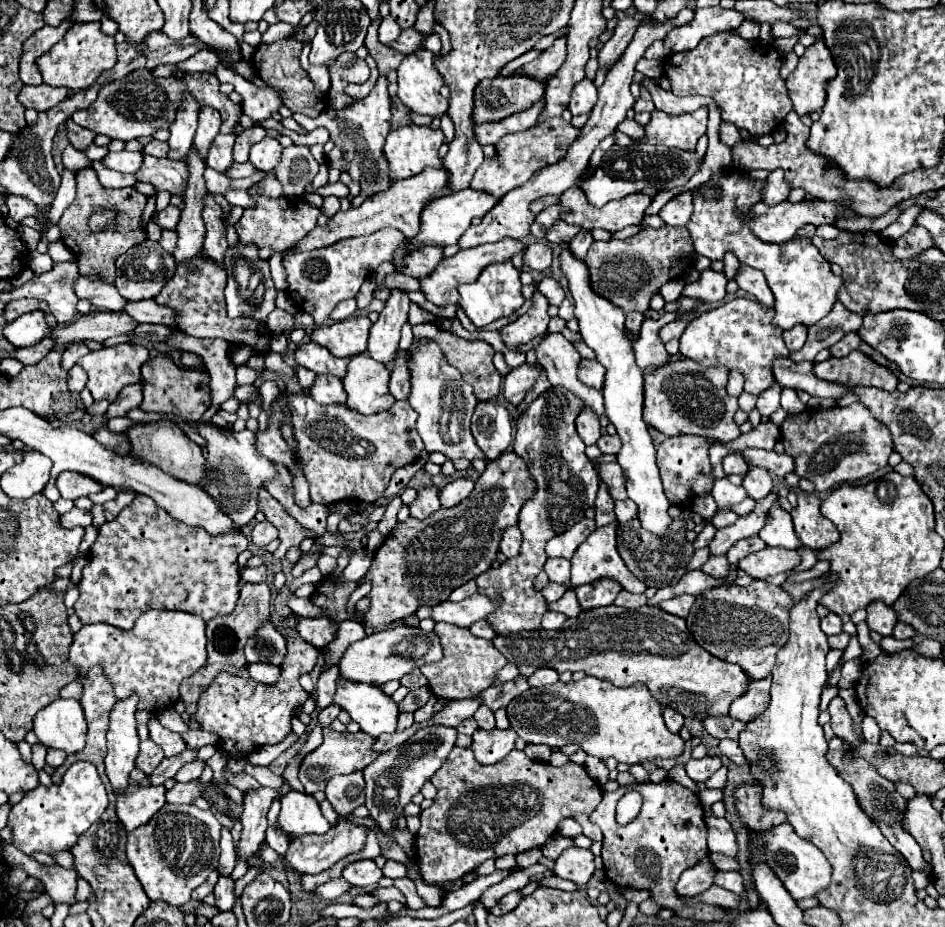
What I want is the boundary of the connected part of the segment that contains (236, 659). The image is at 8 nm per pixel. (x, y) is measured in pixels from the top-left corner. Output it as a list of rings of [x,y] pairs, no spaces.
[[[244,583],[240,587],[240,599],[236,603],[236,609],[230,615],[216,617],[216,619],[206,623],[208,661],[198,673],[188,677],[180,685],[180,695],[182,695],[182,701],[186,705],[186,713],[190,717],[196,713],[196,705],[198,705],[200,693],[204,693],[204,689],[208,689],[208,685],[212,685],[216,675],[220,675],[220,673],[242,675],[246,671],[248,661],[244,657],[244,645],[246,645],[248,637],[252,637],[252,633],[256,633],[256,629],[260,629],[260,625],[264,621],[270,621],[274,625],[272,615],[270,615],[270,587],[266,583]]]

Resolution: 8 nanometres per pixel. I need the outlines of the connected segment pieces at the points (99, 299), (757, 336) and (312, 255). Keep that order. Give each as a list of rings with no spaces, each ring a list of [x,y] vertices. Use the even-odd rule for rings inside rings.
[[[80,277],[74,289],[80,299],[88,299],[92,305],[108,311],[124,311],[124,305],[128,305],[114,285],[108,285],[96,277]]]
[[[736,297],[716,309],[710,309],[688,323],[680,337],[680,353],[704,367],[724,365],[728,371],[736,369],[746,379],[746,393],[760,395],[776,383],[772,373],[772,361],[788,357],[790,351],[784,345],[782,331],[772,325],[774,309],[766,309],[756,299]]]
[[[386,227],[368,237],[342,239],[334,245],[314,249],[308,253],[286,251],[282,259],[282,265],[286,269],[286,281],[288,281],[286,293],[294,299],[300,311],[310,313],[314,317],[314,323],[318,327],[326,325],[330,323],[330,313],[336,309],[336,305],[344,299],[356,297],[360,285],[378,269],[378,265],[384,261],[392,261],[396,249],[400,249],[404,239],[406,237],[400,231]]]

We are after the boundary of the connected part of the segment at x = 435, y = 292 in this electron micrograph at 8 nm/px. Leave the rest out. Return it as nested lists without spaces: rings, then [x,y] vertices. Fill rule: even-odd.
[[[502,239],[498,243],[490,243],[490,245],[480,245],[480,247],[472,247],[472,249],[460,249],[454,257],[444,257],[442,263],[436,267],[436,271],[424,279],[420,279],[422,285],[422,293],[426,295],[426,299],[430,299],[436,305],[446,305],[446,303],[458,303],[460,295],[458,295],[458,287],[464,283],[472,283],[476,281],[476,277],[492,263],[504,263],[510,261],[516,253],[520,253],[524,249],[524,243],[518,239]]]

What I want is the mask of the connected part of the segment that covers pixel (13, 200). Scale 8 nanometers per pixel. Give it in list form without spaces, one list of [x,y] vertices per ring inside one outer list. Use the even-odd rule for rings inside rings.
[[[6,195],[6,205],[8,205],[8,215],[14,221],[22,221],[28,215],[38,215],[36,205],[32,205],[32,201],[24,199],[24,197],[16,197],[16,195]]]

